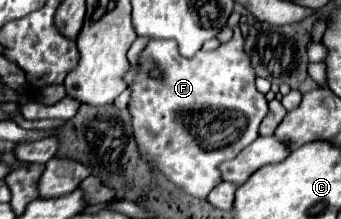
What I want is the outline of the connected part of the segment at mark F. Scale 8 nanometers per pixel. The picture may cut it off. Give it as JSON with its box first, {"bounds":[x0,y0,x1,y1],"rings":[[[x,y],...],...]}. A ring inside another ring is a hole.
{"bounds":[125,27,267,199],"rings":[[[235,27],[233,39],[215,51],[199,51],[195,57],[181,57],[175,41],[149,41],[139,57],[139,67],[129,69],[125,81],[131,87],[129,111],[133,117],[133,131],[141,151],[141,157],[157,165],[169,181],[185,189],[189,195],[205,199],[215,185],[219,185],[219,165],[227,159],[237,157],[247,145],[259,137],[259,125],[267,115],[267,101],[255,89],[255,71],[249,57],[243,51],[243,37]],[[159,67],[163,79],[151,79],[149,69]]]}

